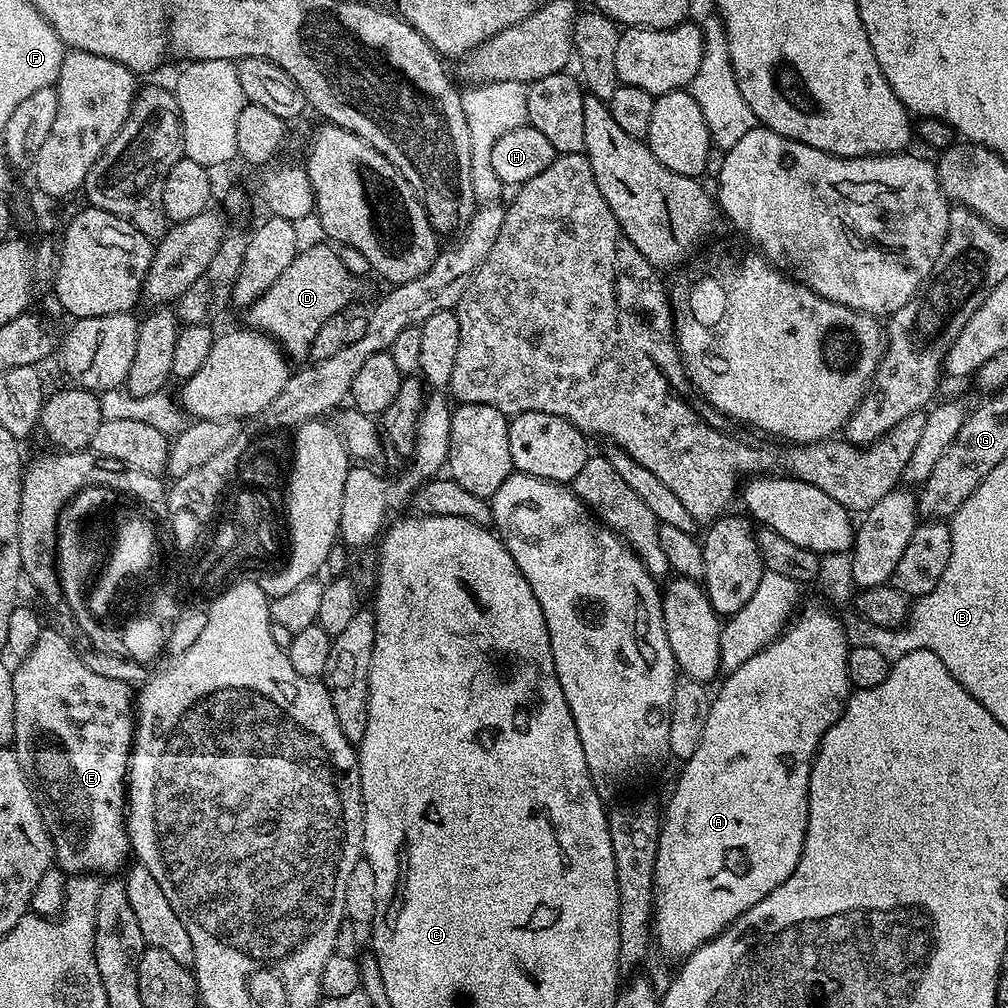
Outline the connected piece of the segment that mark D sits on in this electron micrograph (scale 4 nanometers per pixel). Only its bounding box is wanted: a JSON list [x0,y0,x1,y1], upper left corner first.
[246,244,360,362]

